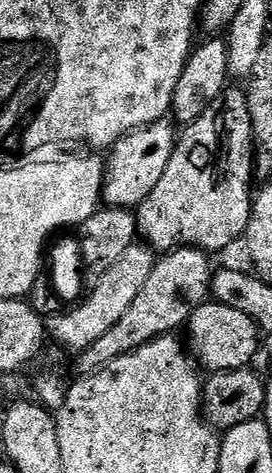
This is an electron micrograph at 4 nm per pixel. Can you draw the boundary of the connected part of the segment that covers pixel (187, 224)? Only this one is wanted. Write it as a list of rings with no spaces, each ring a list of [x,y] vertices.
[[[227,87],[196,122],[185,125],[183,132],[177,137],[164,175],[156,182],[156,190],[136,209],[138,234],[158,254],[177,248],[222,252],[246,235],[252,207],[250,183],[256,180],[254,127],[245,91]]]

